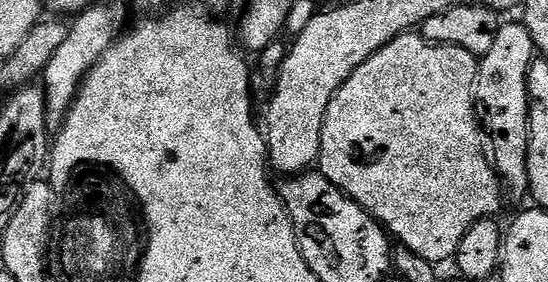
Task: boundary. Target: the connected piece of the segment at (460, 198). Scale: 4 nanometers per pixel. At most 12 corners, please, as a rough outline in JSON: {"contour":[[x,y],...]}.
{"contour":[[419,33],[335,93],[318,174],[434,265],[505,188],[479,59]]}

